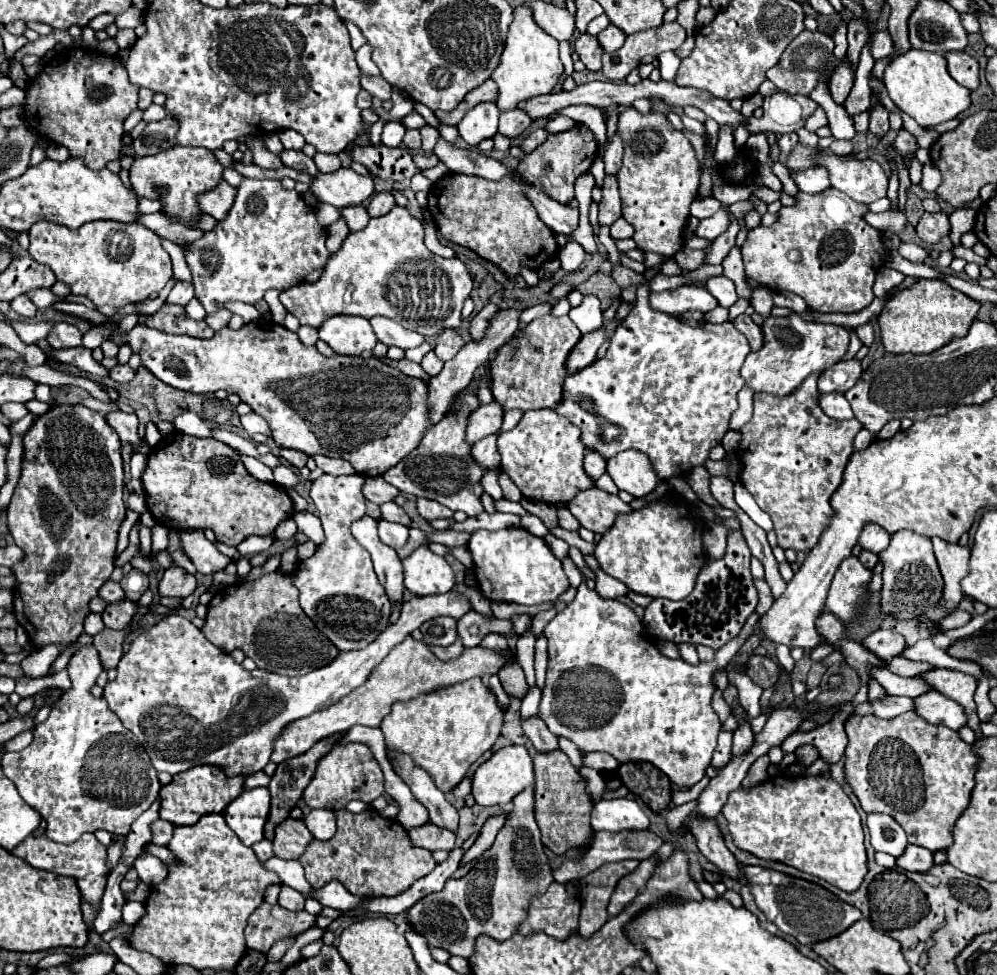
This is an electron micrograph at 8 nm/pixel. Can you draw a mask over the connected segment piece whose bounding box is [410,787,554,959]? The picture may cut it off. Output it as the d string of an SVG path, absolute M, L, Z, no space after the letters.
M534 789L522 791L514 797L514 809L506 825L496 835L492 847L478 859L478 863L460 879L448 879L444 889L426 895L412 909L410 917L414 929L428 939L430 947L442 947L452 955L470 957L472 941L478 935L490 935L498 941L510 939L518 925L526 919L526 909L538 893L546 893L546 887L554 883L552 867L544 845L540 841L540 829L534 819Z

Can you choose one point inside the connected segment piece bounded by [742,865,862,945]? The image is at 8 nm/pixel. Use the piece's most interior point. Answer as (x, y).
(810, 913)

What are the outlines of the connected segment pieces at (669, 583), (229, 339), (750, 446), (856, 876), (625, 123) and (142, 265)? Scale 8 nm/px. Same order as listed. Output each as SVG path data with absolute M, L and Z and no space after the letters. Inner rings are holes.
M666 497L648 503L638 511L618 515L614 525L596 543L594 557L604 573L622 581L630 591L678 601L690 595L696 577L706 563L702 545L704 531L706 521L696 505L678 497Z
M258 319L246 323L242 329L220 329L212 339L190 339L174 337L162 331L136 325L128 335L114 331L112 339L120 345L122 341L132 345L132 351L140 351L142 365L150 369L160 381L190 393L216 393L224 389L236 393L254 413L264 417L270 425L272 439L278 447L298 449L306 455L326 455L350 461L350 465L366 475L376 477L386 473L390 467L400 463L410 451L414 451L426 431L430 429L430 407L428 407L428 383L370 357L324 357L316 347L304 345L296 333L272 319Z
M810 375L790 399L754 395L754 417L742 427L740 477L760 509L770 515L782 549L810 551L830 525L834 517L830 497L842 483L852 439L862 429L858 419L836 421L822 411L816 379L818 375Z
M820 773L816 777L802 777L802 779L778 775L770 777L768 781L756 785L750 791L736 789L728 795L722 813L728 819L728 829L732 833L734 843L744 851L754 853L756 857L784 861L848 893L858 889L862 877L866 875L866 849L864 849L864 831L860 825L860 815L850 797L844 793L844 789L830 779L830 773Z
M626 107L626 111L618 117L618 135L624 141L624 163L618 171L616 179L620 185L620 197L622 197L622 217L634 227L632 239L636 241L636 247L644 253L654 251L660 255L674 255L684 247L684 225L690 215L690 203L696 199L696 191L700 185L698 175L698 159L694 153L694 147L686 139L682 131L676 131L672 123L666 119L666 115L660 113L646 113L642 115L634 107Z
M38 221L30 227L30 255L34 261L48 265L58 281L64 281L74 295L88 297L96 307L122 307L126 303L144 301L150 293L158 293L172 279L170 255L162 249L160 239L154 231L140 223L120 223L120 221L94 221L82 225L78 231L70 231L58 223Z

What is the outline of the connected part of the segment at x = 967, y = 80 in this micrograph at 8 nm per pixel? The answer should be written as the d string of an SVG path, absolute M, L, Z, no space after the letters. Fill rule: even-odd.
M950 51L944 55L948 61L948 73L966 89L974 91L980 85L980 67L974 57L964 51Z

